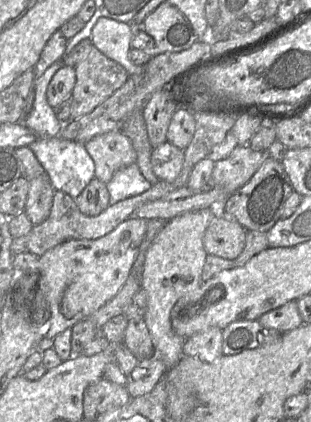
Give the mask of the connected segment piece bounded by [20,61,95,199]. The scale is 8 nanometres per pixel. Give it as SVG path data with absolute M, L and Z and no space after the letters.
M62 61L55 62L49 66L38 81L36 81L34 86L35 99L33 108L20 122L38 135L39 138L31 143L29 148L47 173L53 188L65 192L75 199L94 178L95 165L83 143L67 140L59 136L64 125L57 119L54 109L47 102L46 91L49 82L55 73L63 66Z

